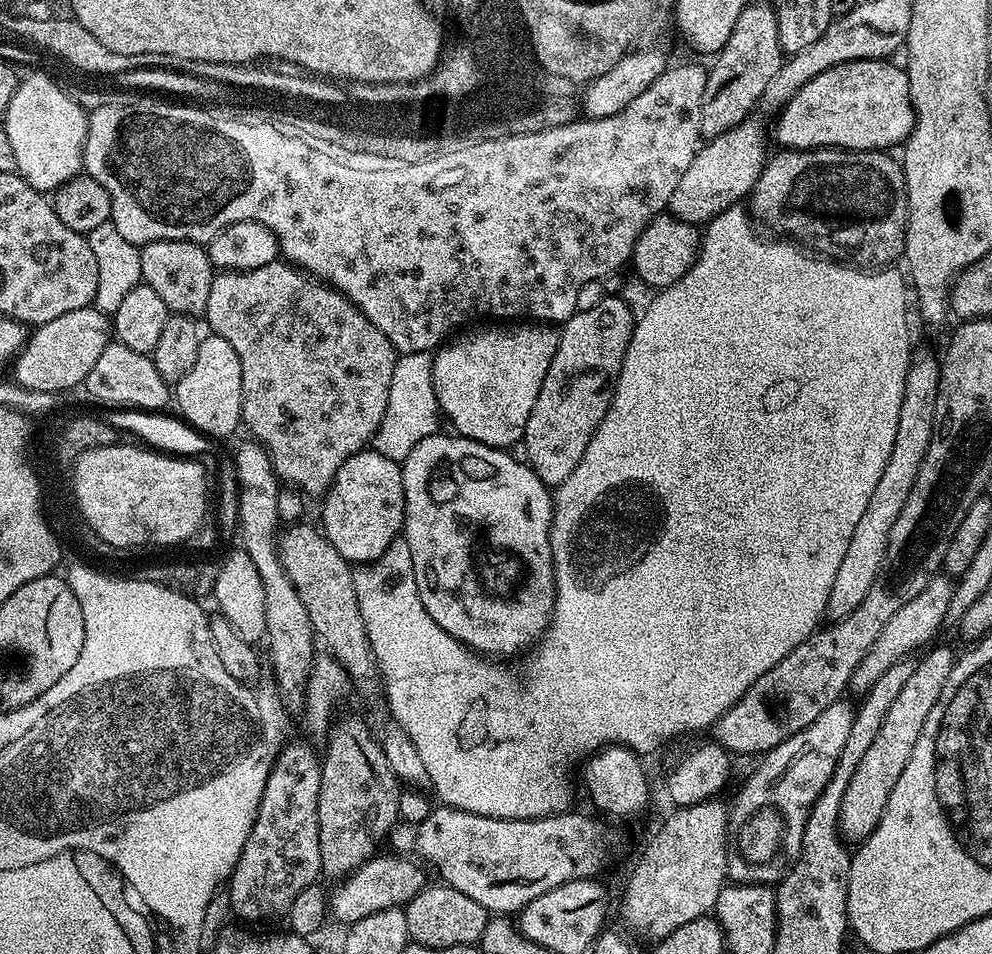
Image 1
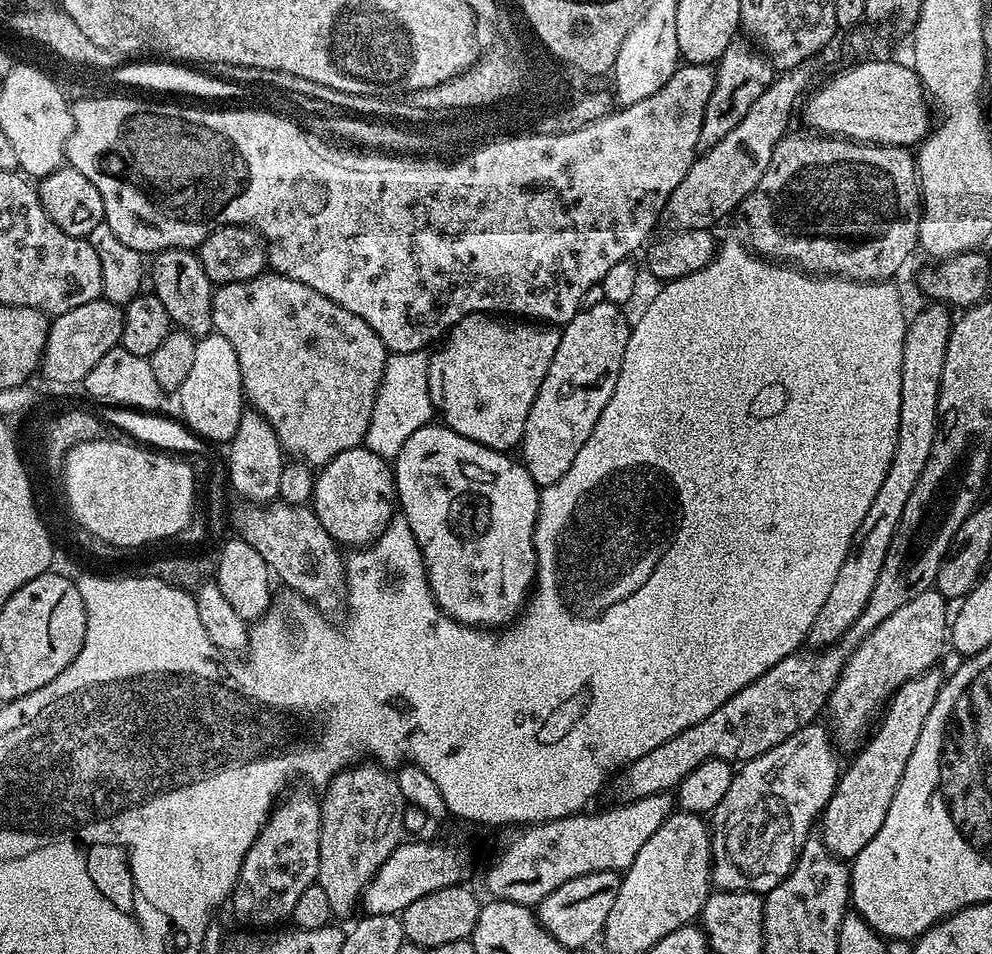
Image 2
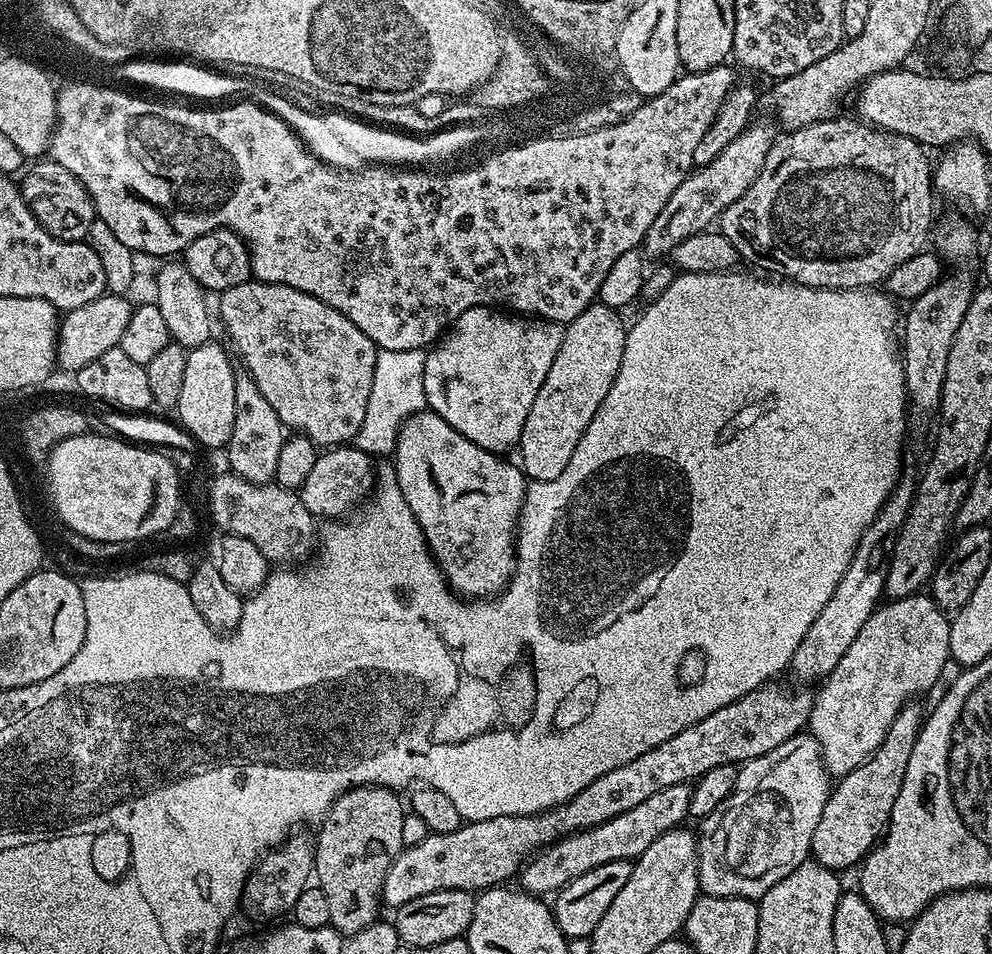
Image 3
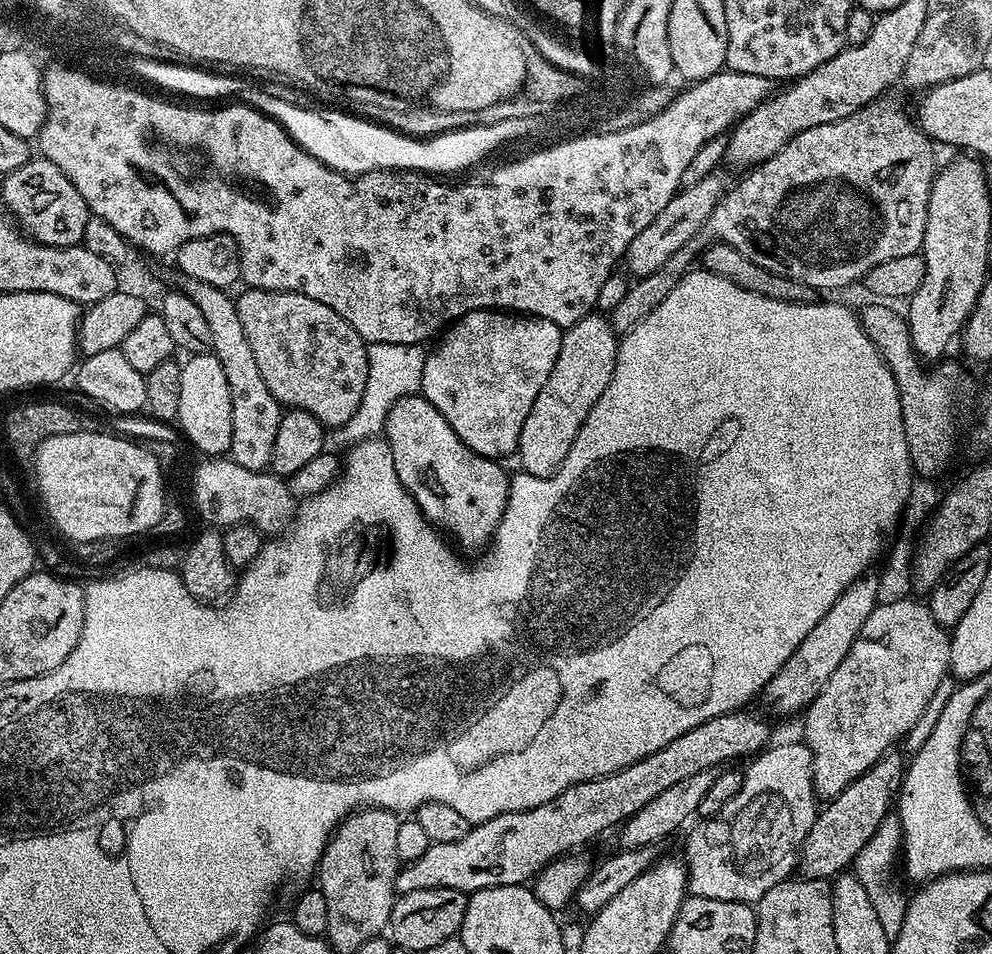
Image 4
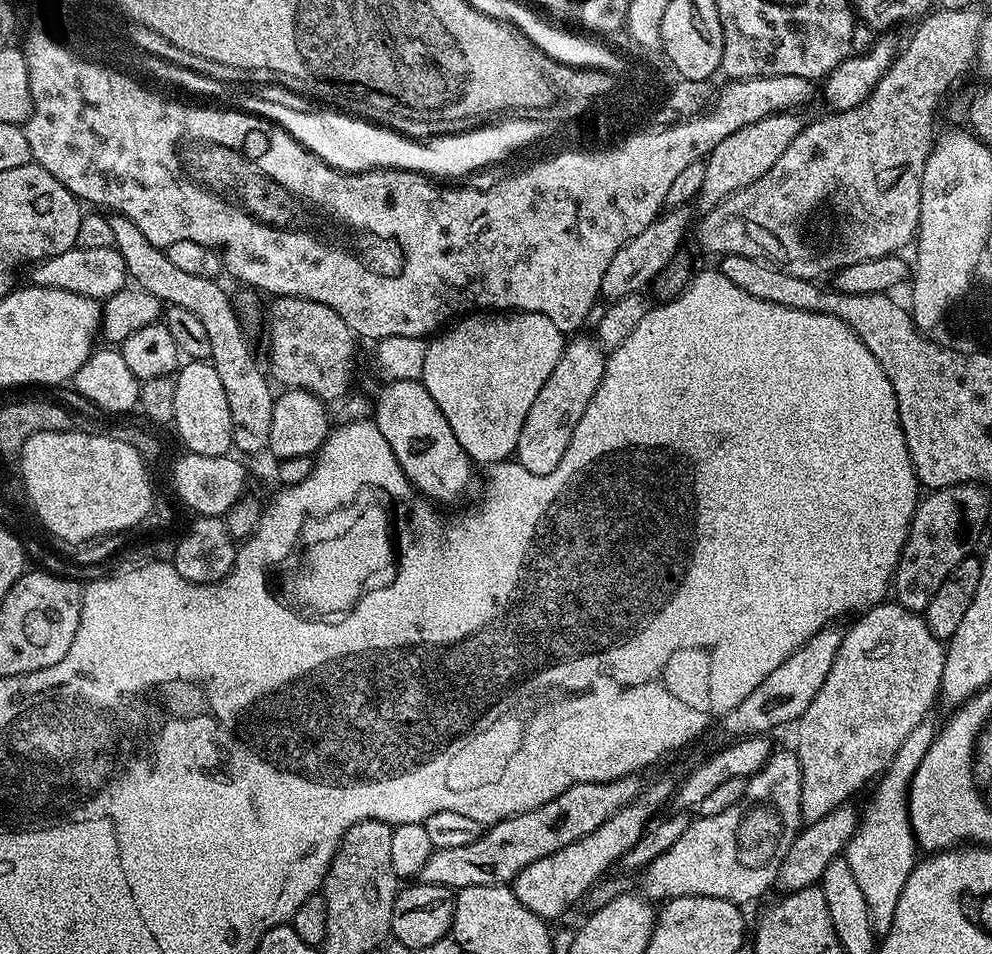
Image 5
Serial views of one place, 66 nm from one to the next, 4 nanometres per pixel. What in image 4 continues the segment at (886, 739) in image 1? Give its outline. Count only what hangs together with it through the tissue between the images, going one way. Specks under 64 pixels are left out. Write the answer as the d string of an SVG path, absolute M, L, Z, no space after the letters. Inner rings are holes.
M899 751L887 752L866 774L852 780L842 794L827 801L817 811L814 826L806 834L804 844L798 853L798 872L805 880L823 880L835 878L855 865L862 846L866 846L874 830L884 819L888 808L893 807L897 799L900 782L906 771L906 760L899 756Z

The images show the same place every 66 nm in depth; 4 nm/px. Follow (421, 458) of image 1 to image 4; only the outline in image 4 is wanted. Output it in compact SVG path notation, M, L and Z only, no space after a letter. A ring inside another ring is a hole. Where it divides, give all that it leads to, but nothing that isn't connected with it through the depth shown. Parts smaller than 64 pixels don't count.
M423 394L407 396L390 406L382 436L394 462L394 470L398 470L401 486L418 502L428 523L441 533L449 537L452 535L468 552L479 553L487 549L508 501L510 476L509 473L504 473L504 468L500 465L503 463L490 456L478 456L474 450L470 450L466 442L462 442L458 434L454 434L450 422L446 422L442 414L438 414L436 407Z

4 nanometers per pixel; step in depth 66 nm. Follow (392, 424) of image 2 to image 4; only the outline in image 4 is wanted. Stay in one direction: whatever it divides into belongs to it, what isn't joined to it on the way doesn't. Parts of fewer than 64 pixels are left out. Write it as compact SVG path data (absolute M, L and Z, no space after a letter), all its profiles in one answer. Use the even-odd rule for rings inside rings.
M398 342L368 344L368 373L366 390L362 390L362 402L358 402L358 410L354 410L354 418L350 418L350 422L335 429L334 434L325 435L325 449L344 450L353 444L379 437L390 414L390 406L394 406L394 402L402 398L417 395L421 391L425 355L425 349L419 344Z

